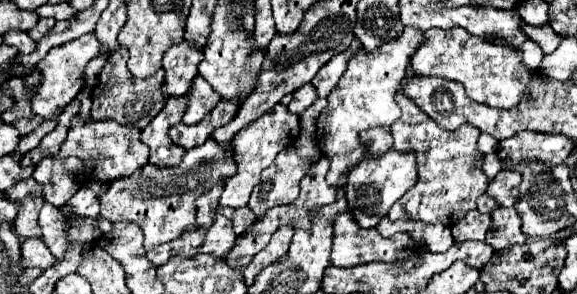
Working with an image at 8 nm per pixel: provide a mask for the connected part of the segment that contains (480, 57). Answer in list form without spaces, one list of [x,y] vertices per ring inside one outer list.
[[[454,26],[448,30],[432,28],[426,32],[426,42],[412,58],[414,76],[440,76],[460,82],[474,102],[488,106],[512,108],[524,98],[524,86],[532,80],[532,70],[522,66],[518,50],[508,46],[492,46],[484,38],[468,34],[468,30]]]

